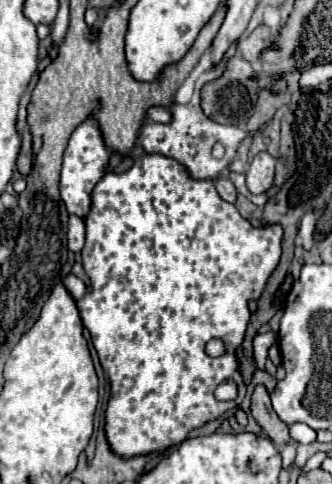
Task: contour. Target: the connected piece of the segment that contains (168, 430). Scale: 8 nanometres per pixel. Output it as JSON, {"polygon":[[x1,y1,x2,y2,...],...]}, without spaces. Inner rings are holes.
{"polygon":[[144,155,144,157,138,157,128,171,124,171,120,175,116,175,116,173,104,175,102,181,94,187,92,209,84,221,86,221,86,245,82,249,82,265,84,265,86,275,90,277,92,291,86,293,82,299,78,299,76,305,80,309,80,317,86,325,86,329,90,331,90,339,98,351,102,369,104,369,106,377,110,379,112,395,110,395,108,409,106,409,108,441,110,441,110,445,114,445,114,453,126,453,126,457,134,457,134,453,158,453,158,449,166,451,168,445,182,443,186,439,188,431,198,429,204,423,222,417,228,409,236,409,242,403,246,385,242,381,242,375,238,373,238,361,234,357,234,351,242,343,244,331,248,327,248,319,250,319,248,303,258,301,270,273,276,269,276,265,280,261,282,227,280,225,270,225,270,227,260,227,260,229,252,227,238,213,238,209,232,203,220,199,212,179,194,179,186,167,182,167,178,161,174,161,166,155],[214,337,222,339,222,343,226,347,224,355,220,355,216,359,208,357,206,349,204,349,206,343],[226,379,232,379,238,385,238,397,232,401,218,401,214,397,214,391]]}

